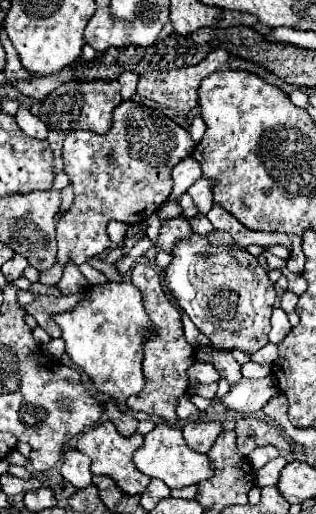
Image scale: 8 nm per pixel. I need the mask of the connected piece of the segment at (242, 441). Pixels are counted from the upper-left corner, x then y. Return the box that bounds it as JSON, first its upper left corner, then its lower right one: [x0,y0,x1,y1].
[235,417,293,461]

